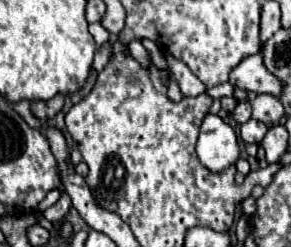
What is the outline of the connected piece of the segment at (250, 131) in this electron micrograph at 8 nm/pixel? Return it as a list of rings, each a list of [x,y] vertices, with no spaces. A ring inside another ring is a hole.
[[[250,118],[248,122],[244,122],[242,128],[240,128],[240,136],[242,136],[242,140],[246,144],[252,144],[252,142],[260,144],[262,138],[266,136],[266,132],[268,132],[268,126],[264,122],[254,120],[254,118]]]

